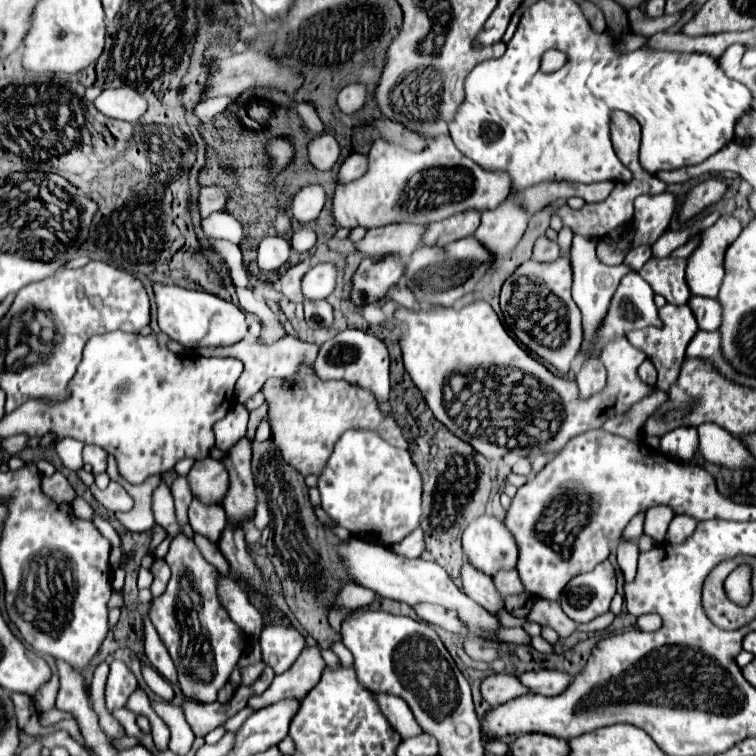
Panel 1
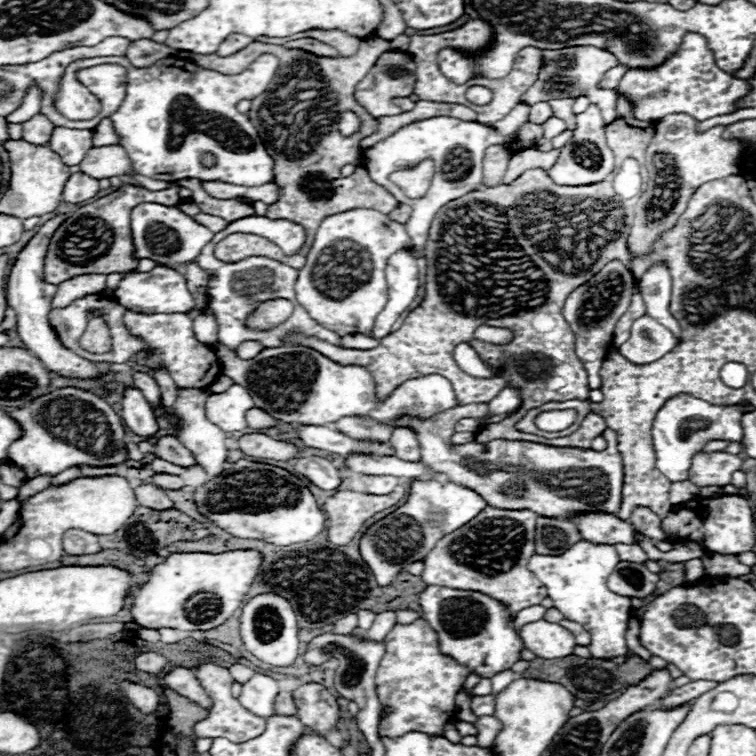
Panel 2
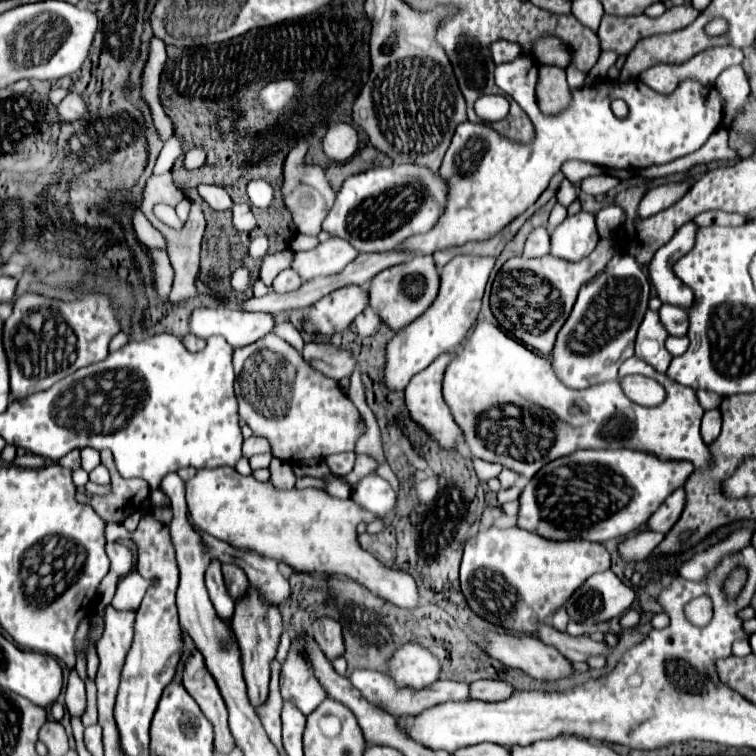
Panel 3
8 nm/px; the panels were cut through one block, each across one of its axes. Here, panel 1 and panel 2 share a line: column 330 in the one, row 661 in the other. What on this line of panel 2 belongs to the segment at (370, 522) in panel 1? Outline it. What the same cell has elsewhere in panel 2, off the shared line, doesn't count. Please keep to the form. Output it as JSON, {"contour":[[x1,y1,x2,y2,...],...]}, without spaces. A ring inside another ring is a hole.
{"contour":[[428,586,420,594,422,618,434,628,440,642,440,652,454,658,480,678,492,678,502,670,510,670,520,660,524,640,514,628,514,618,508,614,508,606,482,592,436,588]]}

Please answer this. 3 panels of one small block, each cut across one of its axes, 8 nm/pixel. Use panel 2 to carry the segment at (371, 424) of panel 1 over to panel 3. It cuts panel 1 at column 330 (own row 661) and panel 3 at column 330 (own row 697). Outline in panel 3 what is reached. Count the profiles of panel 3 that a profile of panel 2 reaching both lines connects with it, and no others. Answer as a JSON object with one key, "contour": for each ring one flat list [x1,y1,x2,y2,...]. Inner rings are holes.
{"contour":[[270,332,250,346,236,348,232,364,236,372,234,390,240,406,238,412,254,436,268,438,272,454,278,460,300,462,354,452,366,428,358,408,332,378,310,368,302,354,286,340]]}

